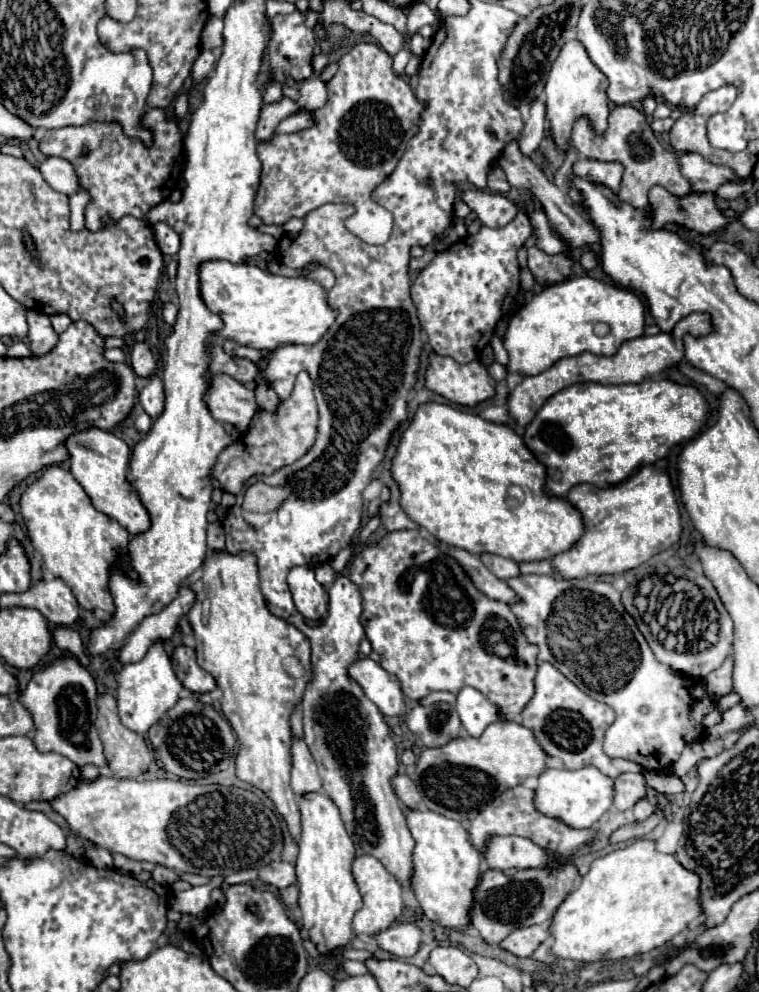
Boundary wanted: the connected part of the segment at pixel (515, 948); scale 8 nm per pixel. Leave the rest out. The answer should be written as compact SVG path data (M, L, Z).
M536 924L532 928L518 928L516 932L512 932L508 938L504 938L500 942L500 946L508 952L512 952L514 956L532 956L534 950L546 942L552 934L548 932L546 926Z

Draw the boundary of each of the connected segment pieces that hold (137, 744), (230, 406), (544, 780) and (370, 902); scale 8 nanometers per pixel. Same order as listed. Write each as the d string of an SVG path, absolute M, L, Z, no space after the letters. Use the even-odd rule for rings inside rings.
M102 694L98 698L98 720L96 720L96 728L100 734L100 740L104 744L104 754L108 758L108 768L112 772L112 776L116 778L136 778L138 774L146 772L150 762L154 760L154 752L150 750L146 738L138 732L132 732L130 728L126 728L120 722L118 716L118 708L116 708L116 698L112 694Z
M224 374L212 376L212 386L206 394L206 404L218 422L232 424L240 436L248 432L252 416L260 412L254 390Z
M548 768L538 778L536 788L536 808L546 814L560 818L572 828L590 828L598 818L612 806L614 800L614 778L604 776L598 768L580 768L580 770L556 770Z
M362 854L354 860L352 872L354 872L354 880L358 884L358 890L362 894L362 900L364 900L364 906L354 916L352 928L356 934L376 936L376 932L384 932L384 928L388 928L402 914L402 908L404 908L402 884L392 874L388 874L388 870L380 864L380 860L376 860L374 856L368 856L368 854Z

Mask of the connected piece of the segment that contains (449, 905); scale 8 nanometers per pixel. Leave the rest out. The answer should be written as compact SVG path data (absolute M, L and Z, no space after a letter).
M408 810L408 828L416 840L412 890L424 914L444 928L466 928L468 908L472 908L472 888L480 884L480 852L468 842L468 834L458 820L450 820L432 810Z

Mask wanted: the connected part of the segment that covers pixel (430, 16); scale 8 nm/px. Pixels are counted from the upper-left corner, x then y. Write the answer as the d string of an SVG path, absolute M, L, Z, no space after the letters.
M418 2L418 4L414 4L410 8L410 14L408 14L408 30L410 32L416 32L424 24L428 24L428 26L432 26L436 30L440 26L440 16L436 12L432 12L426 2Z

